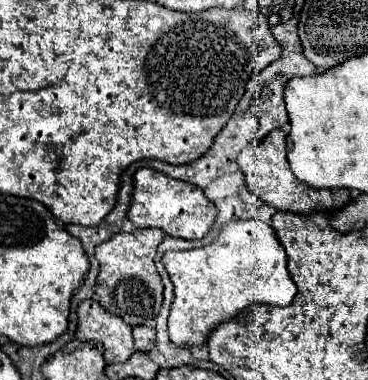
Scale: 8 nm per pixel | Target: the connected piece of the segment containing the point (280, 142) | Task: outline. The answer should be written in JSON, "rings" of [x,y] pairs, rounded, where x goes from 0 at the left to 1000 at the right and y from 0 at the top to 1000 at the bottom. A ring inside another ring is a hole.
{"rings":[[[739,345],[723,366],[679,376],[652,408],[647,434],[666,463],[671,495],[701,513],[717,534],[761,550],[761,555],[799,555],[799,561],[853,561],[853,555],[897,555],[924,550],[951,529],[951,503],[940,497],[842,497],[832,482],[810,476],[793,461],[793,445],[777,418],[777,350]]]}

